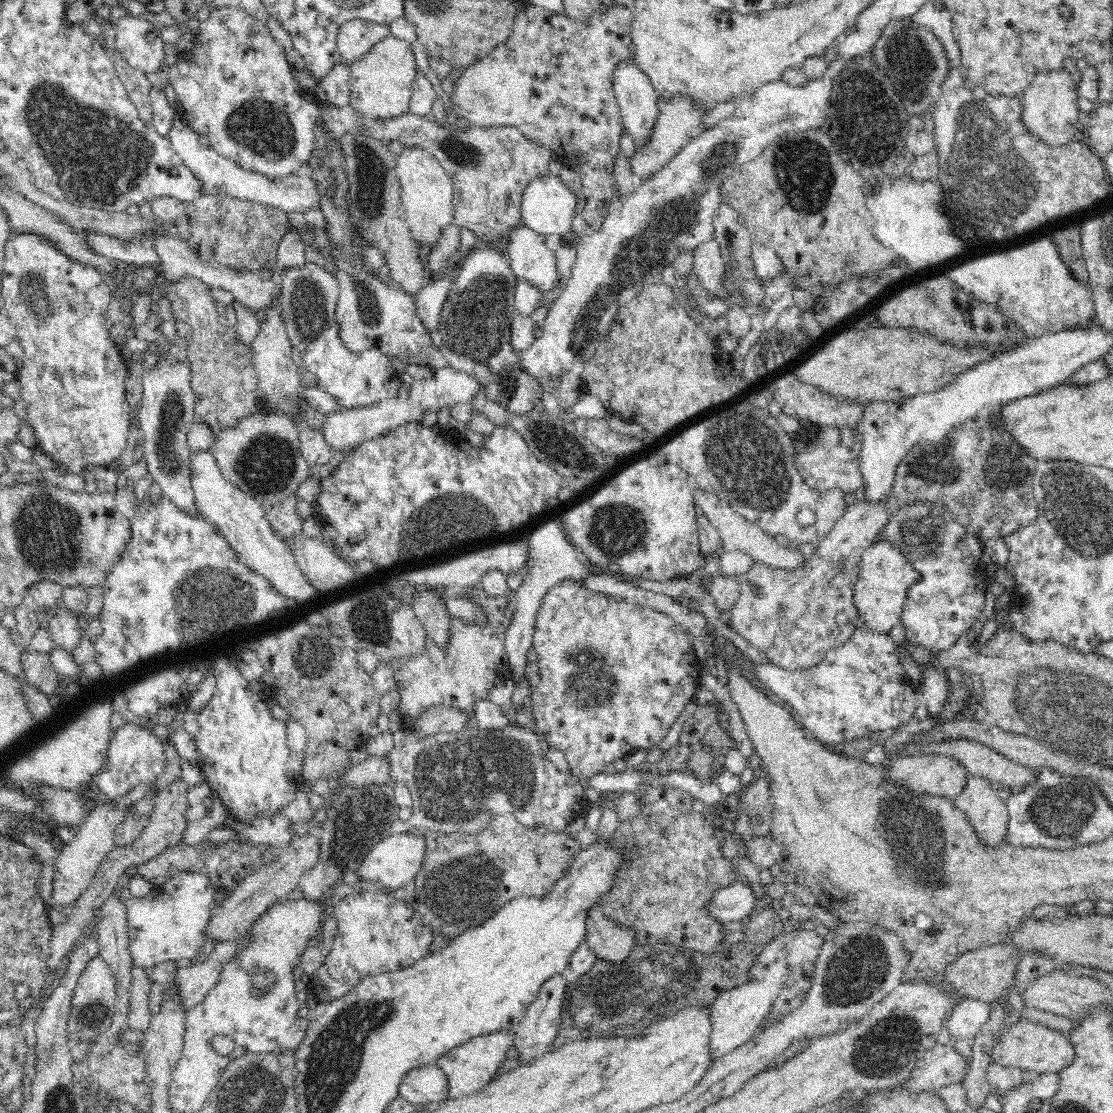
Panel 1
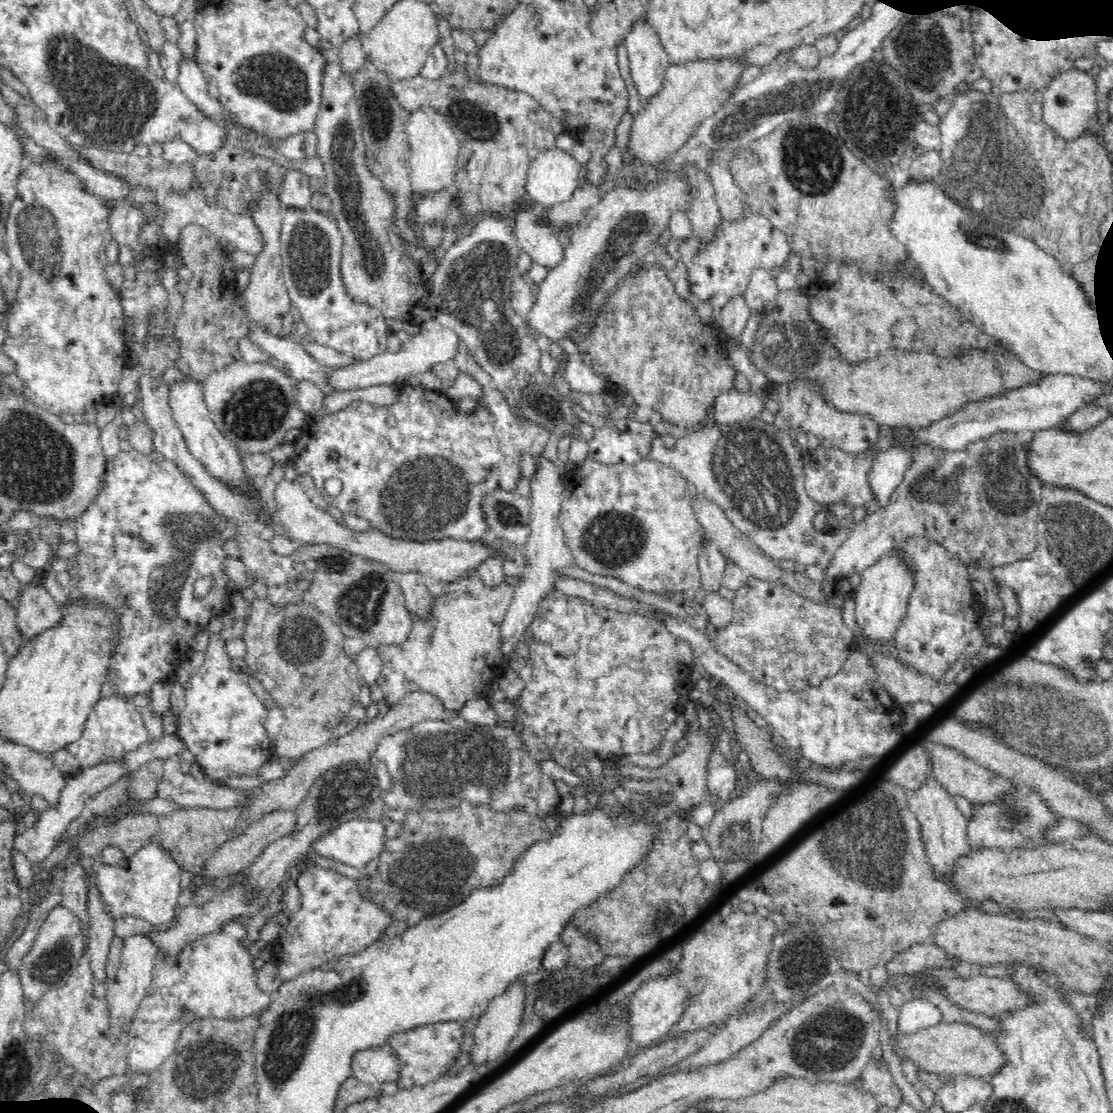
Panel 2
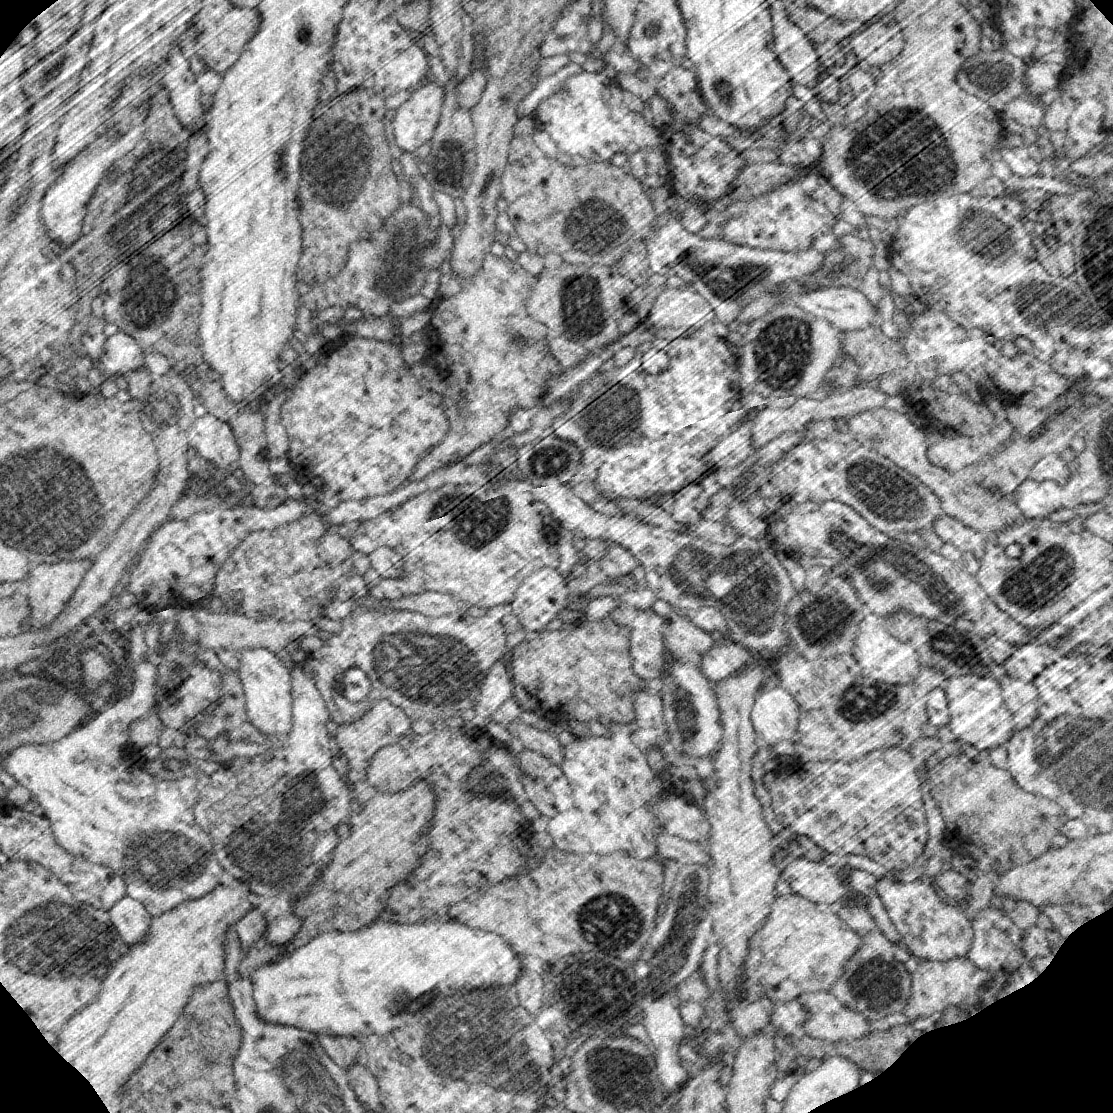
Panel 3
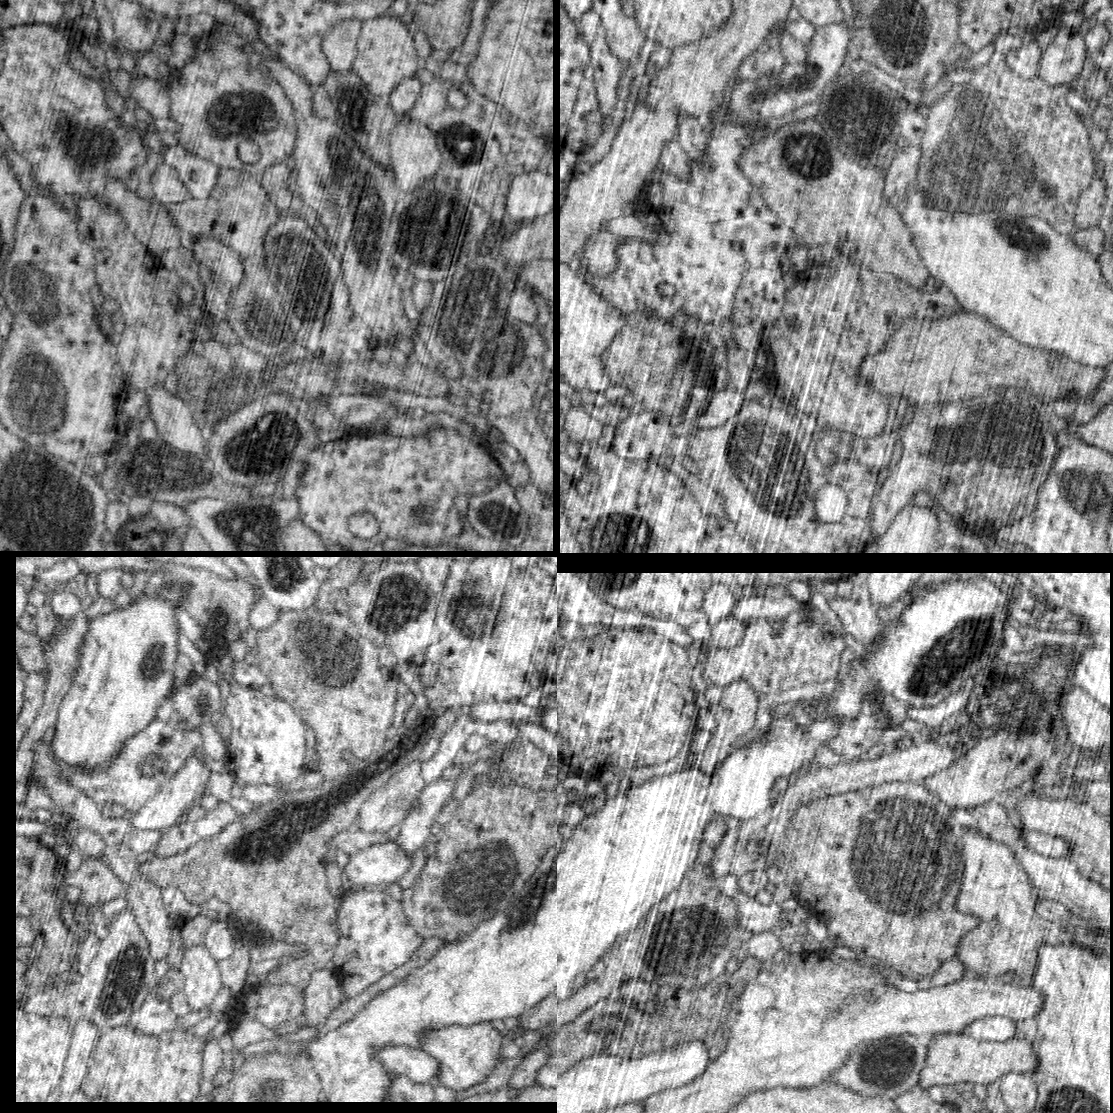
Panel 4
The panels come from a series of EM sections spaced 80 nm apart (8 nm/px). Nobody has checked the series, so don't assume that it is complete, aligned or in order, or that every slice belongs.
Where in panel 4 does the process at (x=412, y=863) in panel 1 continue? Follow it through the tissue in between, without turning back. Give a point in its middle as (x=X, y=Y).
(x=385, y=864)

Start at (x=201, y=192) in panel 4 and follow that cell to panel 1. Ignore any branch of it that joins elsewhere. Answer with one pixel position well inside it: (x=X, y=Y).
(x=13, y=69)

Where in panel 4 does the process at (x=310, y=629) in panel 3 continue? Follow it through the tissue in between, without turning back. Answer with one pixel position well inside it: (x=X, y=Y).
(x=858, y=614)

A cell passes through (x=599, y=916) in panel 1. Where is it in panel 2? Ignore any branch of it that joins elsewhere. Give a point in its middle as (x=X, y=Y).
(x=585, y=955)

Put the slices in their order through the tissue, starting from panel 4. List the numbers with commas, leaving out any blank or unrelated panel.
4, 3, 2, 1

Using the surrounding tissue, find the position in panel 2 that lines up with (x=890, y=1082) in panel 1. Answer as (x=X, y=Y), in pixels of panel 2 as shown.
(x=828, y=1077)

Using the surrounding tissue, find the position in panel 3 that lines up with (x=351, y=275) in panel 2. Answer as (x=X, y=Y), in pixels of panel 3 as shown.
(x=841, y=505)

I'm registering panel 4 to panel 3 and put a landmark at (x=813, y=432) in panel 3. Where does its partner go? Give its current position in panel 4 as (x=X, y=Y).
(x=315, y=377)

